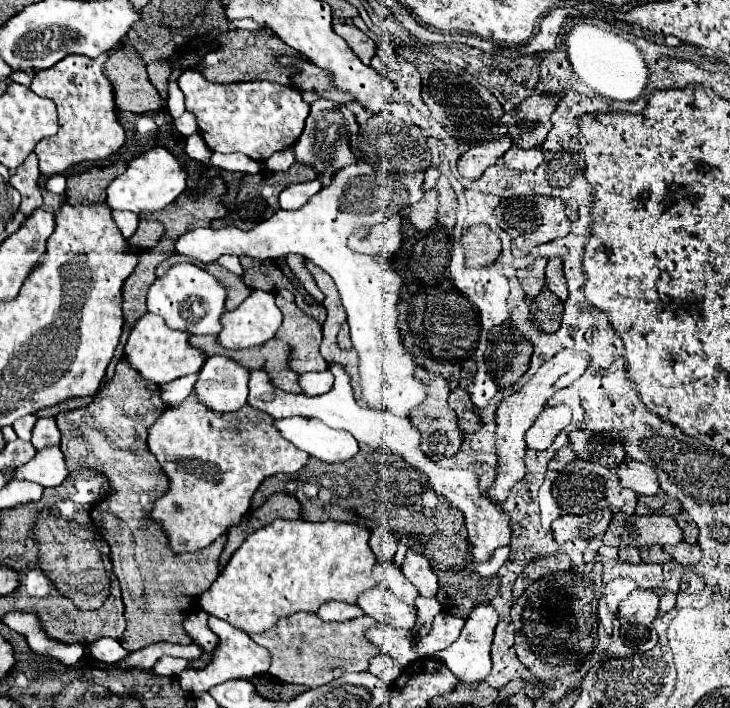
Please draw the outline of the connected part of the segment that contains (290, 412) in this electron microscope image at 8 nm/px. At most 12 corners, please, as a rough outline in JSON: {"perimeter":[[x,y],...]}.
{"perimeter":[[344,367],[326,394],[277,390],[251,372],[249,404],[273,418],[317,418],[359,446],[407,462],[421,456],[407,418],[361,408]]}

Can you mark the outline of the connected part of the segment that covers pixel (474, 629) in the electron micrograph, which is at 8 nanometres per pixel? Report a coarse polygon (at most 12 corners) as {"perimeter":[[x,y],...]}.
{"perimeter":[[497,612],[469,614],[461,636],[437,652],[461,682],[479,684],[491,672]]}

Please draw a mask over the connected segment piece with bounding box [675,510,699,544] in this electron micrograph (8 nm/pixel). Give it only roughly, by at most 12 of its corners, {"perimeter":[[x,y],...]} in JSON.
{"perimeter":[[685,510],[675,516],[683,540],[697,544],[699,532]]}

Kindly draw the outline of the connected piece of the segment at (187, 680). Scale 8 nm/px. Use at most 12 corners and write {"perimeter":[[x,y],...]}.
{"perimeter":[[207,616],[219,636],[203,670],[185,668],[187,692],[231,678],[263,676],[271,656],[245,632]]}

